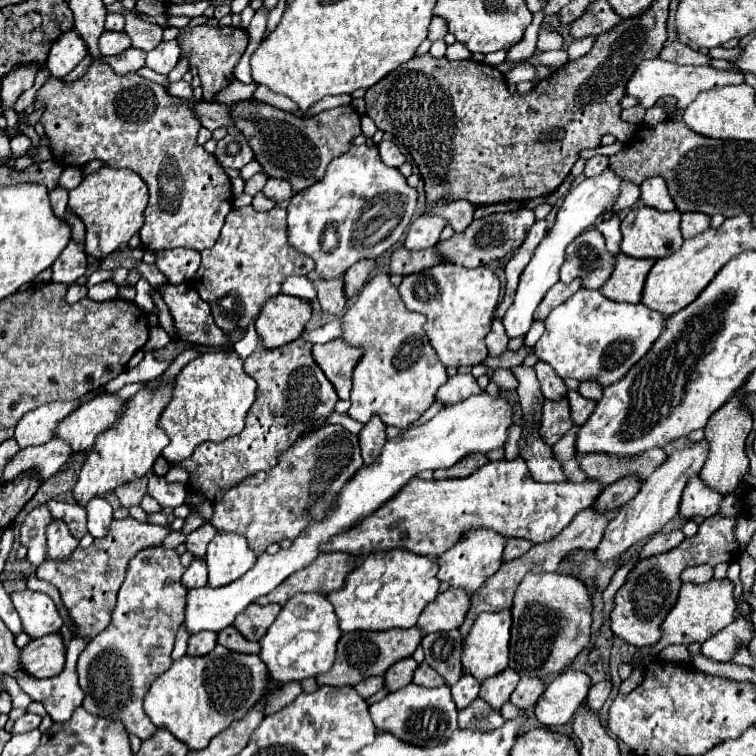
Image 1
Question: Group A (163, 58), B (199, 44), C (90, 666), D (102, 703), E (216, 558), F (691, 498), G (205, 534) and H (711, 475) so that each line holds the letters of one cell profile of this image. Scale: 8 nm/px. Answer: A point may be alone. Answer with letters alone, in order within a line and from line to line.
A
B
C D
E
F
G
H

